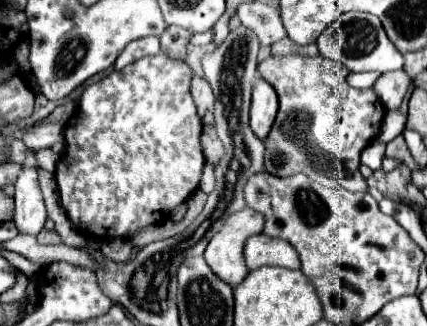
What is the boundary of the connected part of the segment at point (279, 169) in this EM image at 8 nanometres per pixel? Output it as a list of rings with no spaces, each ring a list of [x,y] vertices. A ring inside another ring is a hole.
[[[269,55],[259,63],[259,75],[269,81],[279,95],[279,113],[265,139],[265,171],[275,177],[305,173],[325,175],[349,191],[367,191],[367,181],[359,173],[361,151],[373,143],[381,131],[385,107],[371,89],[353,89],[347,83],[347,67],[333,59],[307,55]]]

